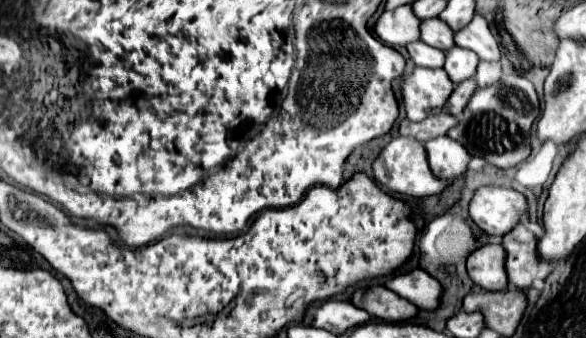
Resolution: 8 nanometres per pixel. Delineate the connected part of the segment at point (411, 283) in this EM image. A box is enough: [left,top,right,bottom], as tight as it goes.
[387,269,441,309]

